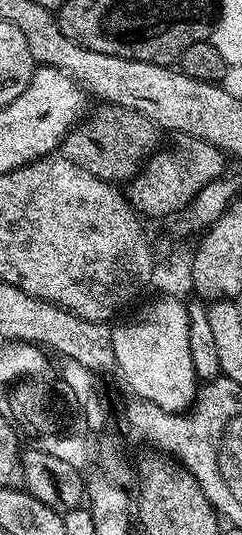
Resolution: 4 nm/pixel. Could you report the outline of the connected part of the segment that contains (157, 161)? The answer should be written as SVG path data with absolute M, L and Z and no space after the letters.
M187 139L184 144L176 151L156 150L139 174L130 180L125 194L140 216L152 215L155 219L162 215L174 216L193 202L203 186L224 174L222 151L200 139Z

